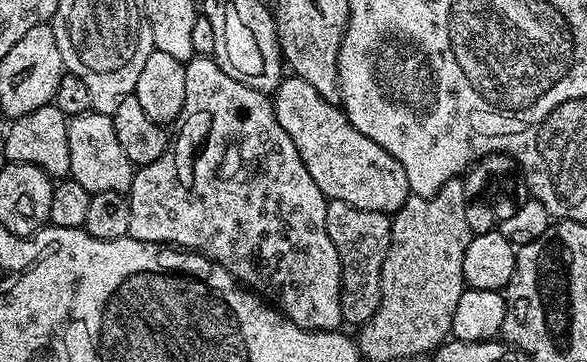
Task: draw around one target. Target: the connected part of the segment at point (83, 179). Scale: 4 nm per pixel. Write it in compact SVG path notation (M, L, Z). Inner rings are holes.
M87 112L68 121L70 140L70 176L88 192L123 192L132 187L134 166L114 134L112 117L101 112Z

